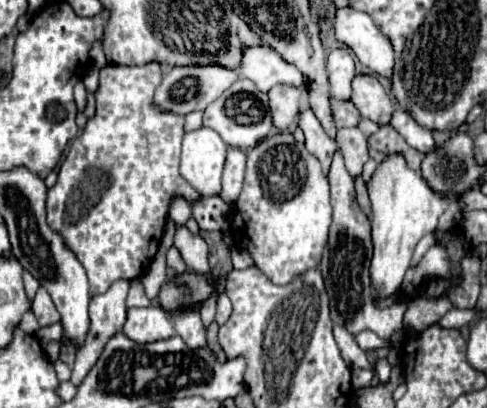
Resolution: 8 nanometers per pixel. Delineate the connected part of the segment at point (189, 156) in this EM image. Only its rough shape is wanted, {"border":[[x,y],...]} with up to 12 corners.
{"border":[[212,128],[186,132],[180,174],[202,196],[220,192],[228,146]]}

